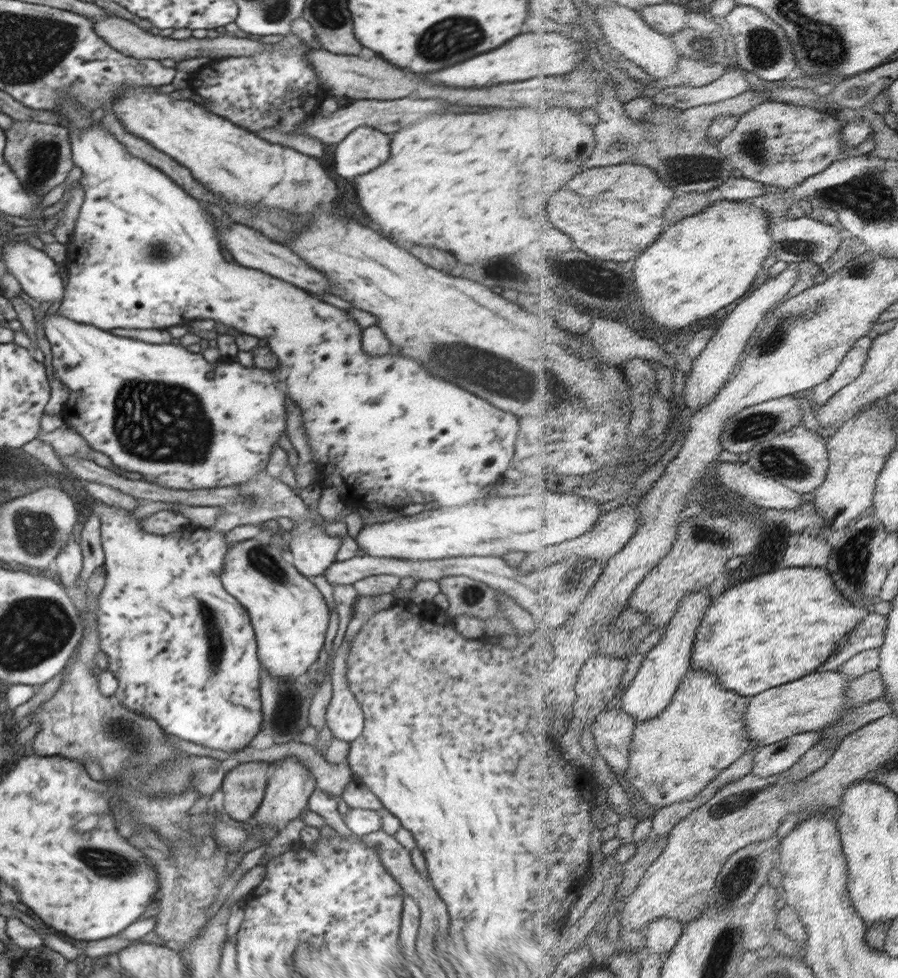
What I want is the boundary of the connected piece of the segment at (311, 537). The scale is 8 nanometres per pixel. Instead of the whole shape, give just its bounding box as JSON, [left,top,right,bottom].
[287,526,342,576]

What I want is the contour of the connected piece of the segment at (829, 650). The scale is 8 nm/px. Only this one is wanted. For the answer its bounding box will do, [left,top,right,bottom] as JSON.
[694,567,874,697]

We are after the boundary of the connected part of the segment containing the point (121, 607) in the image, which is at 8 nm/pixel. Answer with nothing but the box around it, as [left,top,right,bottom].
[92,500,264,754]

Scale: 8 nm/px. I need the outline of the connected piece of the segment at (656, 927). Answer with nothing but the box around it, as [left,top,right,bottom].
[648,917,685,960]

